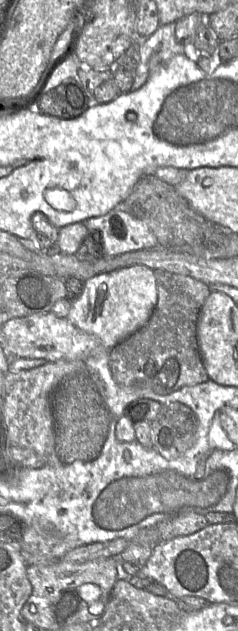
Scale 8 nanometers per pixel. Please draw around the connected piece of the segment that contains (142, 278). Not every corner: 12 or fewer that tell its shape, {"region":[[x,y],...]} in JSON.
{"region":[[154,270],[84,282],[67,319],[110,350],[149,321]]}

